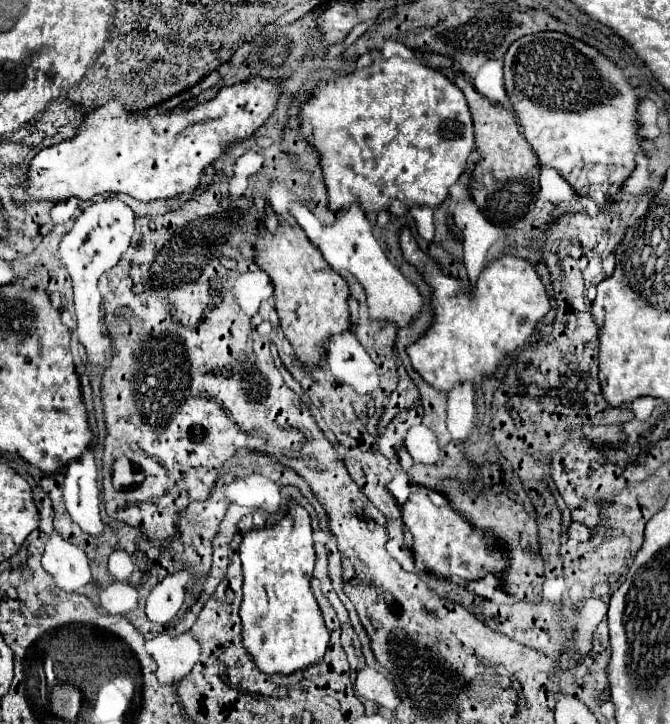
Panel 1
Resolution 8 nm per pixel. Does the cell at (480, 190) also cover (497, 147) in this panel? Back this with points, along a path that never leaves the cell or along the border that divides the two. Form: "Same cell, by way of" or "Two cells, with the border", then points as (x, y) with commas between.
Same cell, by way of (484, 169)

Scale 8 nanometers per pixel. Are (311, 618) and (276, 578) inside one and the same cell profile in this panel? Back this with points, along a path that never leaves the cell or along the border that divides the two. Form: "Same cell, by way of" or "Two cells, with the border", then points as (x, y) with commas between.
Same cell, by way of (295, 595)

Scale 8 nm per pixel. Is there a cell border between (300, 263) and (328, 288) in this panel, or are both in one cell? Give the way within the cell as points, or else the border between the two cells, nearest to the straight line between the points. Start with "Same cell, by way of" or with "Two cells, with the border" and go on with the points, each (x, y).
Same cell, by way of (306, 280)

